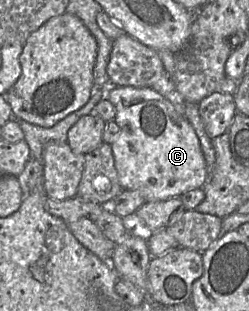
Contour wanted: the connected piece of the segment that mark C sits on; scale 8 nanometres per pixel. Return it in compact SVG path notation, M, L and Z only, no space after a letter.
M110 86L106 91L106 98L116 108L114 120L120 128L111 148L123 190L137 191L146 202L155 202L180 197L187 191L203 188L208 181L208 172L199 139L190 122L167 99L152 88L132 86Z

